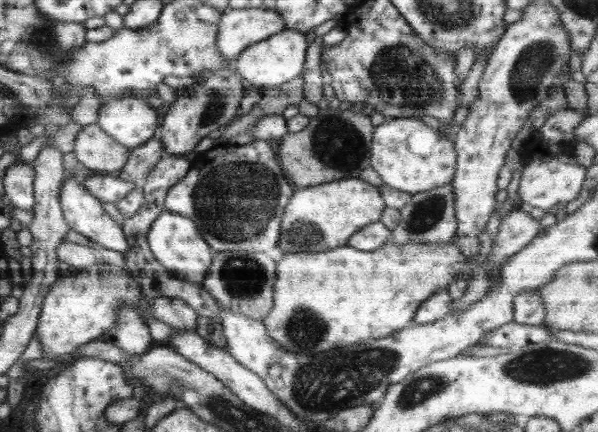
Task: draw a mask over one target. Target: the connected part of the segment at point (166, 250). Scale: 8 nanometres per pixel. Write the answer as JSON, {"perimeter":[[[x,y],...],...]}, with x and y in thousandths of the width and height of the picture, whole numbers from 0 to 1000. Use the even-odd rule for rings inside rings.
{"perimeter":[[[274,484],[253,516],[246,556],[254,588],[278,623],[308,641],[311,650],[338,655],[356,602],[355,574],[341,558],[316,502]]]}

